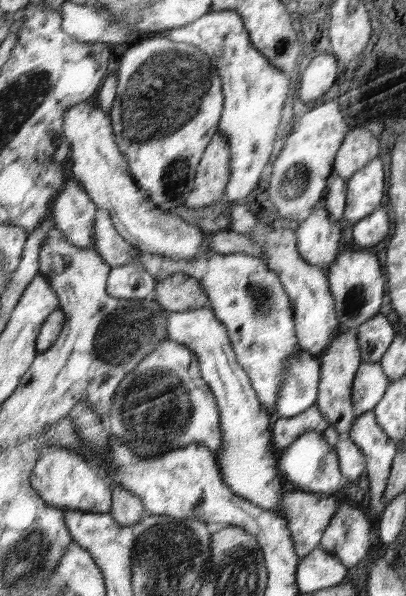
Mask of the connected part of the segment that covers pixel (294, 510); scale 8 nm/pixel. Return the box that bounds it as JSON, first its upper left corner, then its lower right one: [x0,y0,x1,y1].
[279,491,341,558]

